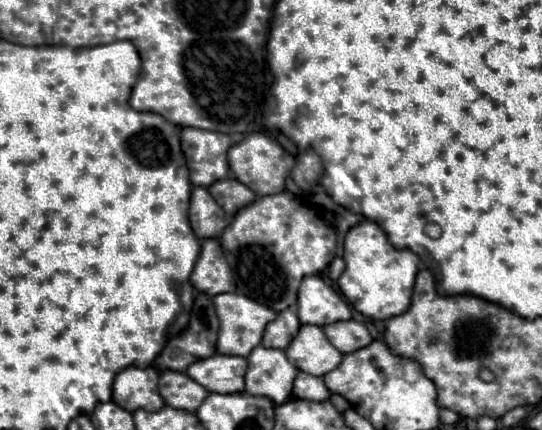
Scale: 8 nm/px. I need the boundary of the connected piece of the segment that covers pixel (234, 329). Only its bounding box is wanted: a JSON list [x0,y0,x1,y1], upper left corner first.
[214,293,276,357]

